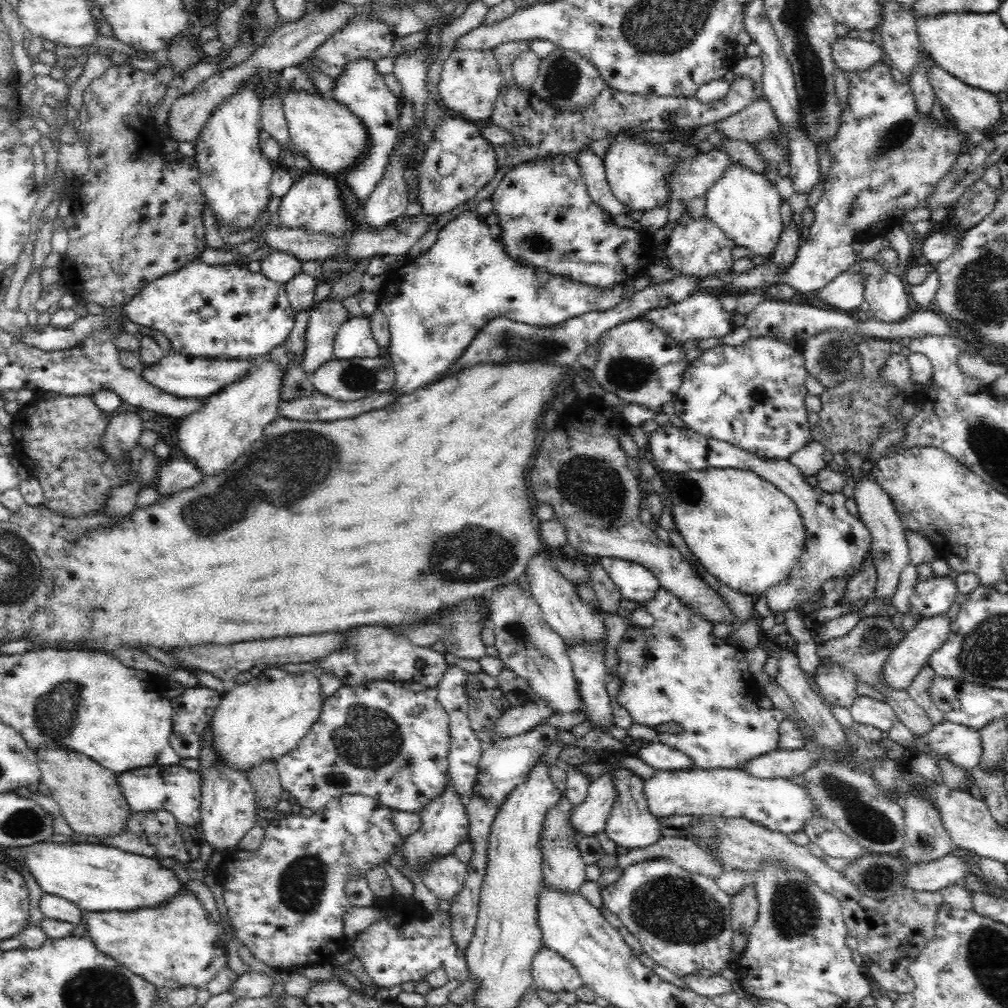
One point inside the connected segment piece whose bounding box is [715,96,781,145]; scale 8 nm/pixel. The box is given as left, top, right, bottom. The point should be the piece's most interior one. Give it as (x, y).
(757, 122)

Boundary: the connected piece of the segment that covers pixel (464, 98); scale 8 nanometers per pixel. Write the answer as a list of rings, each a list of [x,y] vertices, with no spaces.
[[[458,47],[452,51],[440,73],[437,85],[440,94],[439,104],[445,110],[452,110],[460,118],[478,124],[489,124],[495,109],[503,77],[493,50],[467,50]]]

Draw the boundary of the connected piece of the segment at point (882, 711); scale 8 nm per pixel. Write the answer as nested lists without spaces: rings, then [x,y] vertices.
[[[858,696],[850,708],[853,720],[858,724],[870,725],[886,732],[890,730],[897,714],[893,706],[872,699],[868,696]]]

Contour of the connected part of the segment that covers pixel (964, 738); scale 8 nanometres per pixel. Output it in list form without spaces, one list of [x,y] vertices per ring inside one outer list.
[[[944,720],[936,724],[927,737],[924,742],[916,738],[920,752],[930,749],[967,772],[979,766],[984,750],[979,730]]]

